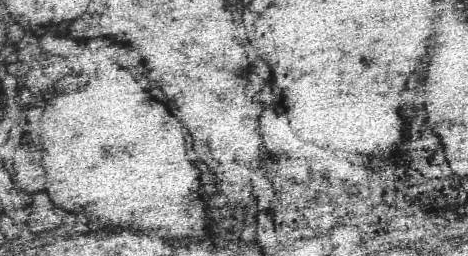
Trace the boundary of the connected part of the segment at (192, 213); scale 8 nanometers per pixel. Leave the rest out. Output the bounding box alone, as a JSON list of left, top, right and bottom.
[39,49,205,237]

